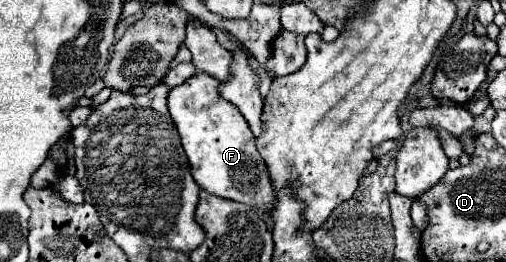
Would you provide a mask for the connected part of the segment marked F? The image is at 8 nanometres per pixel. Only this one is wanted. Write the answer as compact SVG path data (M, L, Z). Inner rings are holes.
M197 73L169 93L169 113L181 135L191 175L201 189L217 197L245 203L257 213L267 215L275 209L277 201L267 165L255 149L255 137L249 125L245 125L241 113L217 93L217 85L219 81L215 77Z

